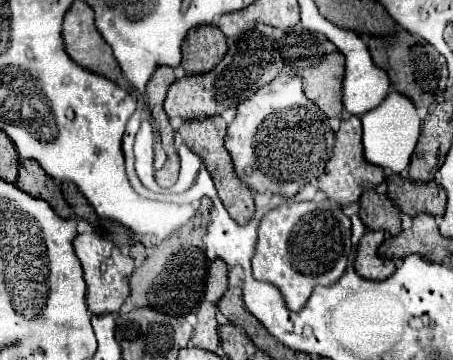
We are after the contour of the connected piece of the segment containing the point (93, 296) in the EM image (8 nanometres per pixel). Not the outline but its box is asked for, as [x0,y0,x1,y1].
[74,233,134,315]

